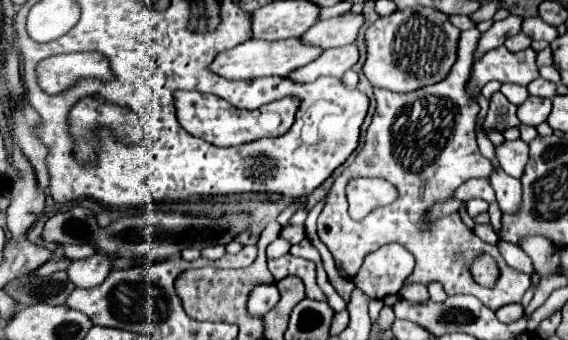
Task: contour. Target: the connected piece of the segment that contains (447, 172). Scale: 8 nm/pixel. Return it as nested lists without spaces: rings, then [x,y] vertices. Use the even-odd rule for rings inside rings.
[[[479,29],[461,33],[457,63],[445,81],[407,95],[375,89],[377,113],[373,115],[373,123],[367,129],[367,143],[361,153],[357,153],[355,161],[335,179],[331,191],[327,193],[325,207],[317,219],[317,235],[333,253],[335,263],[341,263],[347,275],[355,275],[371,251],[385,243],[397,241],[405,245],[415,258],[413,273],[407,277],[405,285],[429,285],[439,281],[447,295],[475,295],[483,305],[497,311],[507,303],[519,303],[523,293],[531,287],[531,277],[511,269],[499,255],[497,247],[487,245],[477,235],[473,235],[471,229],[467,229],[459,213],[453,213],[445,219],[427,221],[427,215],[433,207],[433,187],[459,187],[467,179],[489,177],[493,171],[491,163],[479,153],[477,147],[475,115],[479,113],[479,105],[465,93],[465,83],[473,67],[479,37]],[[355,177],[379,177],[393,183],[399,191],[397,203],[377,207],[377,211],[371,211],[371,215],[367,215],[363,221],[351,219],[345,185]],[[475,253],[487,253],[495,257],[501,275],[493,289],[479,287],[479,283],[473,281],[467,265],[471,265],[471,257],[475,257]]]

